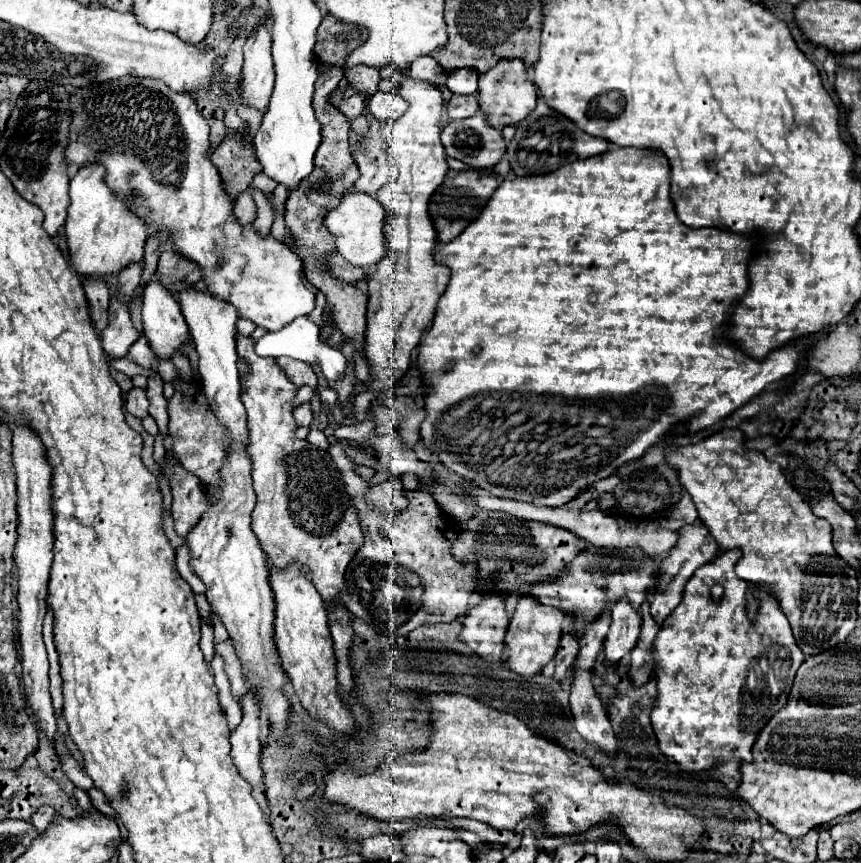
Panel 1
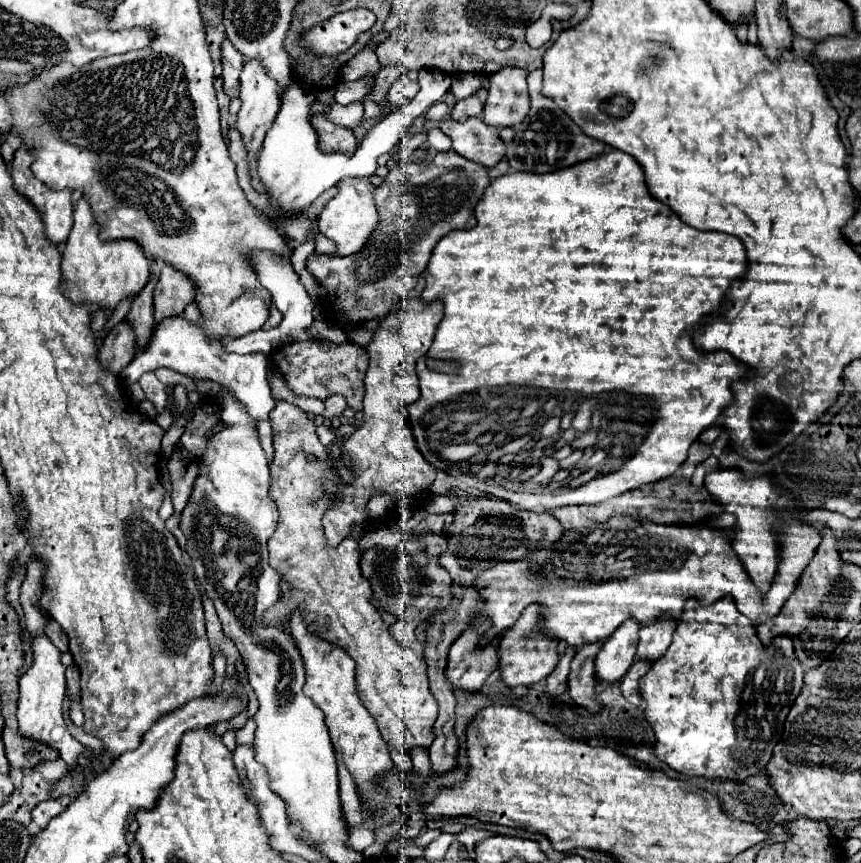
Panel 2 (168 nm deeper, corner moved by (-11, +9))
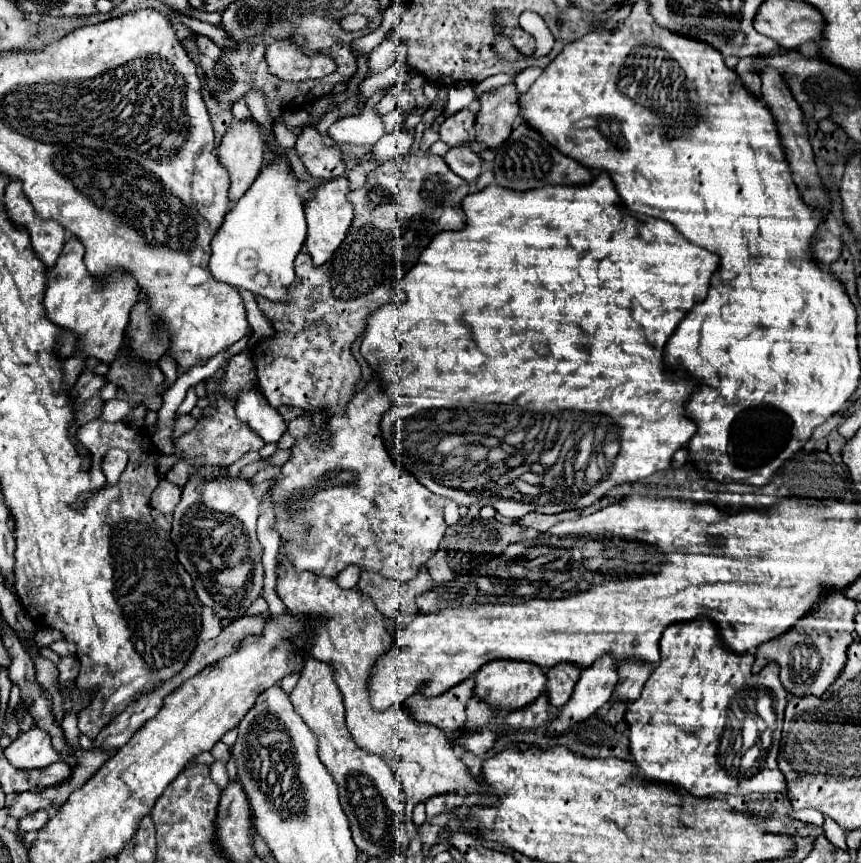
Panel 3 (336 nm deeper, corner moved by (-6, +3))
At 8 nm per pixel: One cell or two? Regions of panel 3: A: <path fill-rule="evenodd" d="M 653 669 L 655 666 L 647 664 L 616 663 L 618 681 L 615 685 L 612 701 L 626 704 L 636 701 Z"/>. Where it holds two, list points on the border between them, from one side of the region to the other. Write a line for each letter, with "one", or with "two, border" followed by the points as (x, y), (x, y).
A: one

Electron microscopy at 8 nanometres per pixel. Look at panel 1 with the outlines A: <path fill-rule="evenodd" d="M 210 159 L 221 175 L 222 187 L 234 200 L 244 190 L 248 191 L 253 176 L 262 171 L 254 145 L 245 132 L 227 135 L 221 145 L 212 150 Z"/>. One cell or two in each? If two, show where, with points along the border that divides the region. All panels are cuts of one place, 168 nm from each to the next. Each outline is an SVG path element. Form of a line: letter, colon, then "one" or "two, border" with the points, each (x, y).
A: one

